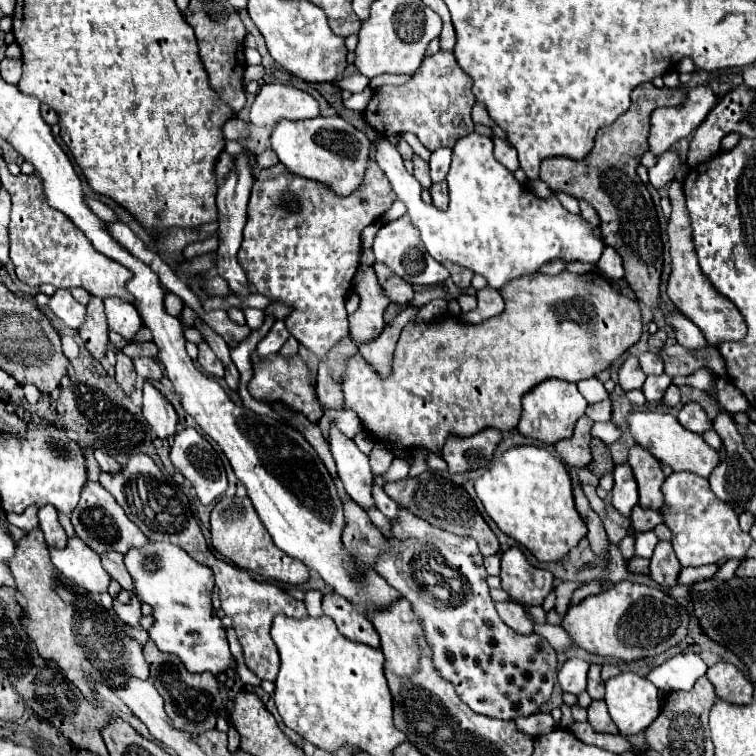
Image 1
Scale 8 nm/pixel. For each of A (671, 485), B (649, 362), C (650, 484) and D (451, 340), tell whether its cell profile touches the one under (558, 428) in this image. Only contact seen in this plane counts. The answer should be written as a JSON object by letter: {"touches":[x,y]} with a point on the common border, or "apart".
{"A":"apart","B":"apart","C":"apart","D":{"touches":[537,385]}}

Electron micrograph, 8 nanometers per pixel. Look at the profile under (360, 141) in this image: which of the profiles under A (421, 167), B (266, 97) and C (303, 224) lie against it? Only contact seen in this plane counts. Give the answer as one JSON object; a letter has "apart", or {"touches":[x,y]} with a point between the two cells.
{"A":"apart","B":{"touches":[296,120]},"C":{"touches":[324,184]}}

